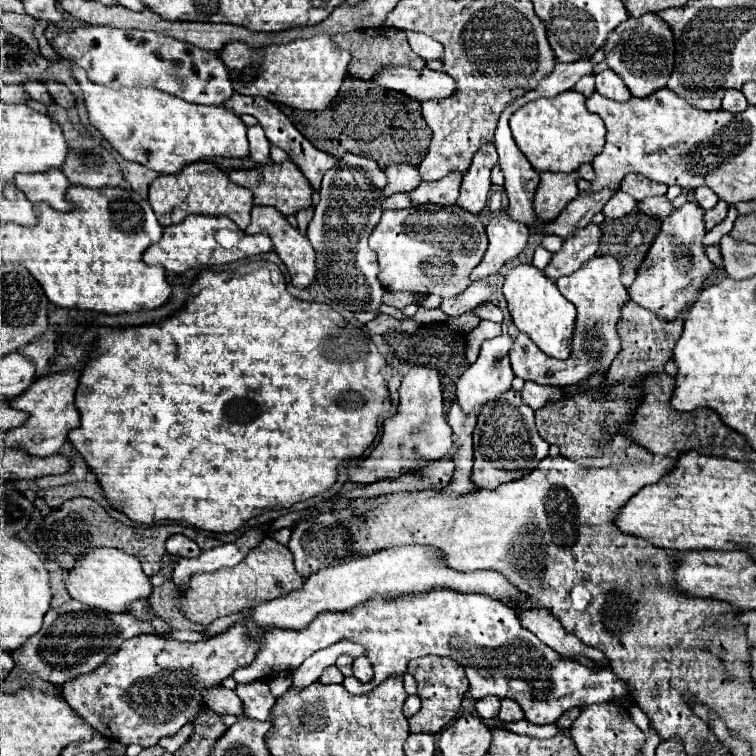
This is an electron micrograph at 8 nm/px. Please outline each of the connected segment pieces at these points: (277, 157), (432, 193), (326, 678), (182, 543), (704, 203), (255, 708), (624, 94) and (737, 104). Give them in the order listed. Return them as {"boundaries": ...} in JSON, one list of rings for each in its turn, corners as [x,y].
{"boundaries":[[[[260,124],[248,128],[248,140],[250,140],[250,158],[258,164],[270,162],[270,158],[272,162],[284,162],[288,158],[288,154],[284,154],[280,148],[276,146],[270,148],[270,142]]],[[[454,170],[448,176],[434,180],[434,182],[420,182],[416,190],[410,192],[410,198],[414,204],[440,204],[440,206],[450,206],[456,204],[458,194],[460,194],[460,184],[462,184],[462,172]]],[[[328,666],[328,668],[322,672],[322,676],[320,676],[320,682],[322,682],[322,684],[332,684],[332,682],[340,684],[342,680],[344,680],[344,676],[338,672],[336,666]]],[[[176,534],[172,538],[168,538],[166,542],[166,550],[174,556],[180,556],[180,558],[196,558],[202,550],[198,548],[198,544],[182,534]]],[[[698,186],[698,188],[694,190],[694,198],[696,198],[696,202],[698,202],[704,210],[710,210],[710,208],[718,202],[718,196],[716,196],[710,188],[704,188],[704,186]]],[[[252,682],[252,684],[238,684],[236,694],[244,702],[244,716],[266,720],[274,706],[274,696],[270,694],[266,682]]],[[[604,70],[600,74],[596,74],[596,90],[616,102],[628,102],[632,98],[630,90],[624,86],[624,82],[612,72],[612,70]]],[[[726,90],[726,96],[722,100],[722,108],[726,112],[744,112],[748,108],[748,102],[740,90]]]]}

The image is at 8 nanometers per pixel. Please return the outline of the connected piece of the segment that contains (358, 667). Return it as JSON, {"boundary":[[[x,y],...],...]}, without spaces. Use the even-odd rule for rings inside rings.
{"boundary":[[[360,656],[360,658],[354,660],[354,676],[356,676],[362,684],[366,684],[366,682],[372,680],[372,666],[370,666],[370,662],[368,662],[366,656]]]}

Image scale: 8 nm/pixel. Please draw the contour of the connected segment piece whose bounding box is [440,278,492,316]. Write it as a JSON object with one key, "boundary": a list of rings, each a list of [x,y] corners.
{"boundary":[[[488,278],[474,280],[464,292],[460,292],[456,298],[444,298],[442,300],[442,310],[448,316],[460,316],[466,310],[472,310],[484,302],[488,302],[492,296],[492,288],[488,284]]]}

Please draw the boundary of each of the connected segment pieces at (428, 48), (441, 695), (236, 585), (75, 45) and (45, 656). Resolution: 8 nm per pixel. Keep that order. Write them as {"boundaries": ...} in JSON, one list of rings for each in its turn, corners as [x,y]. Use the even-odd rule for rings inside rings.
{"boundaries":[[[[408,32],[408,42],[412,46],[412,50],[422,56],[424,60],[438,60],[444,56],[444,48],[440,42],[436,42],[434,38],[422,34],[422,32]]],[[[420,656],[408,662],[408,672],[418,682],[418,696],[422,700],[422,708],[418,714],[410,718],[410,732],[426,732],[426,734],[438,734],[444,726],[448,726],[462,704],[464,692],[468,688],[468,680],[464,676],[464,670],[458,662],[452,662],[450,658],[442,656]]],[[[264,536],[260,544],[234,568],[222,568],[208,574],[198,574],[188,584],[188,590],[180,594],[180,610],[184,616],[196,624],[208,626],[220,616],[230,616],[248,610],[260,602],[274,600],[276,596],[286,596],[302,586],[300,574],[294,570],[294,556],[288,546],[276,542],[272,536]]],[[[86,26],[72,32],[60,32],[52,44],[60,56],[82,66],[92,82],[112,86],[152,86],[186,102],[208,106],[222,106],[234,92],[228,70],[214,52],[164,34],[146,30],[118,30],[110,26]]],[[[70,600],[60,608],[50,608],[44,616],[42,630],[36,636],[32,636],[20,650],[12,652],[12,658],[22,672],[40,676],[42,680],[56,686],[64,686],[68,680],[90,674],[98,666],[102,666],[106,658],[122,646],[124,640],[152,632],[172,636],[184,642],[198,642],[202,638],[202,632],[176,630],[168,626],[168,622],[158,614],[154,614],[150,620],[140,620],[134,614],[108,614],[104,610],[88,608],[76,600]]]]}

